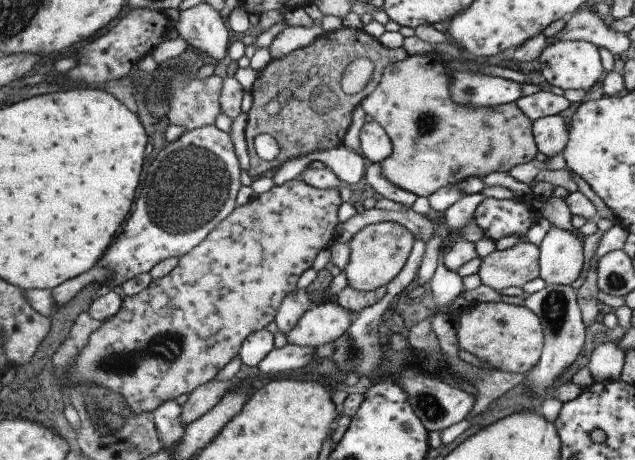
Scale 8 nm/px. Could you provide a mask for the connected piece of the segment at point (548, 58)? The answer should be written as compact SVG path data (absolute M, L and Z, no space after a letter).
M555 41L539 54L537 58L538 70L541 76L551 87L583 90L585 92L592 89L601 78L604 71L601 67L598 48L586 41Z

